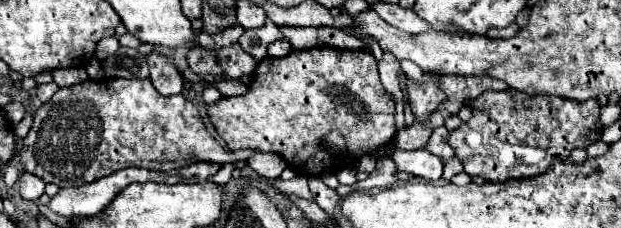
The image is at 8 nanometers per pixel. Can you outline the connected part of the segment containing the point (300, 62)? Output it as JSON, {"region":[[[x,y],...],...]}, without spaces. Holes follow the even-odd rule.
{"region":[[[313,47],[313,49],[303,49],[303,51],[291,51],[289,55],[285,57],[265,57],[257,63],[253,75],[251,75],[251,83],[249,83],[249,91],[243,95],[243,97],[223,97],[219,103],[215,103],[213,107],[209,107],[209,119],[215,127],[215,131],[225,139],[227,147],[231,151],[239,151],[239,149],[255,149],[255,151],[261,151],[261,153],[277,153],[281,155],[281,159],[287,163],[289,169],[293,169],[297,175],[303,175],[303,177],[321,177],[323,173],[331,173],[331,171],[337,171],[337,166],[343,165],[355,165],[359,157],[353,157],[355,153],[371,153],[375,149],[381,149],[381,147],[389,147],[395,139],[395,133],[397,133],[397,127],[395,127],[395,103],[393,99],[387,95],[387,91],[383,89],[381,81],[379,81],[379,73],[377,73],[377,59],[373,57],[373,53],[369,53],[369,49],[363,49],[363,51],[343,51],[343,49],[331,49],[331,47]],[[331,131],[337,131],[345,137],[345,151],[343,155],[335,154],[325,145],[325,137],[331,133]]]}

